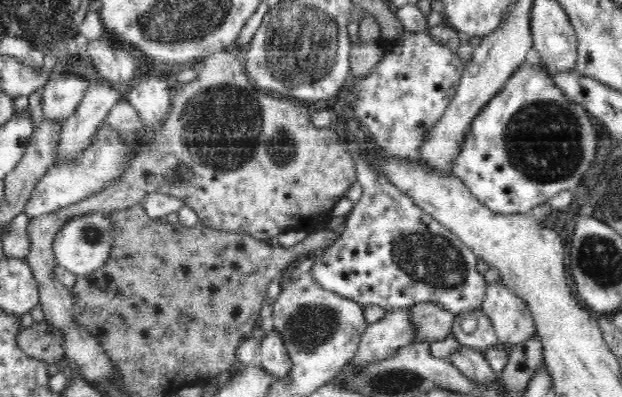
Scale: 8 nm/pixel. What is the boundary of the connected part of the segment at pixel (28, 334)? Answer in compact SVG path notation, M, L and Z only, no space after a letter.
M46 320L35 323L30 328L20 328L16 333L18 347L34 360L40 360L47 365L55 365L65 358L63 348L64 335L54 330Z

